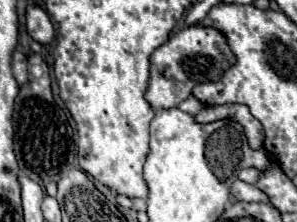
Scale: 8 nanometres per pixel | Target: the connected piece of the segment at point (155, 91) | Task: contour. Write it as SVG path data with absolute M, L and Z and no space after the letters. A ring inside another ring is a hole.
M201 23L189 25L181 31L177 31L175 35L171 35L151 55L151 79L149 79L149 89L147 89L145 97L153 109L177 107L181 101L185 101L191 95L195 85L201 85L207 81L217 81L235 63L237 63L237 59L235 59L233 51L229 49L227 37L219 29L203 27Z

